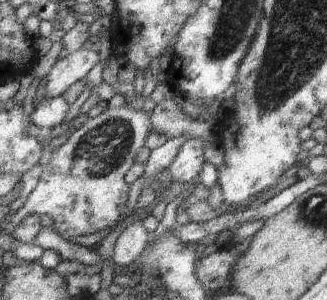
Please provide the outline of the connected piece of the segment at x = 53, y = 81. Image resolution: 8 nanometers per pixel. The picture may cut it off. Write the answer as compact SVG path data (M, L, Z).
M88 46L71 49L71 53L57 61L43 79L45 95L42 101L62 96L75 81L84 79L99 61L99 53L89 50Z

